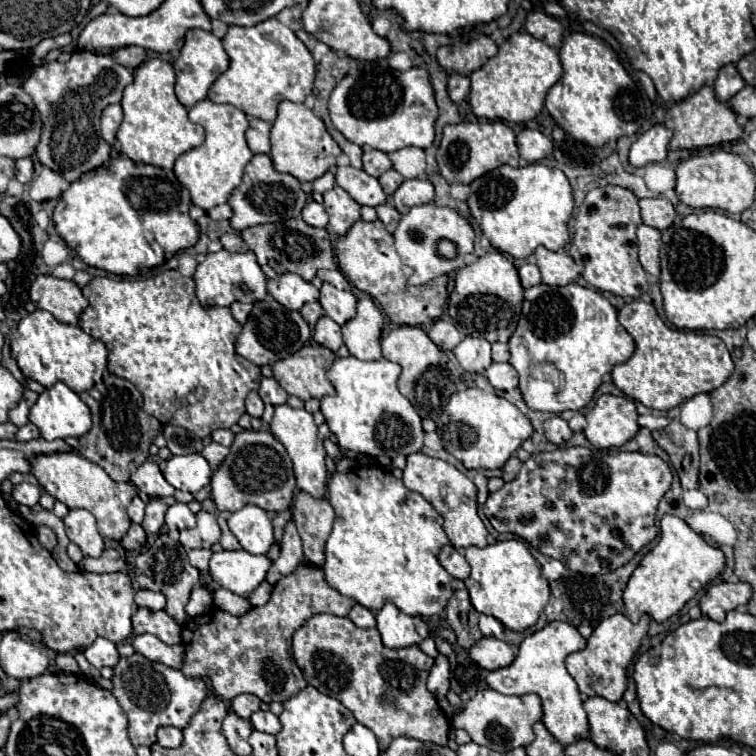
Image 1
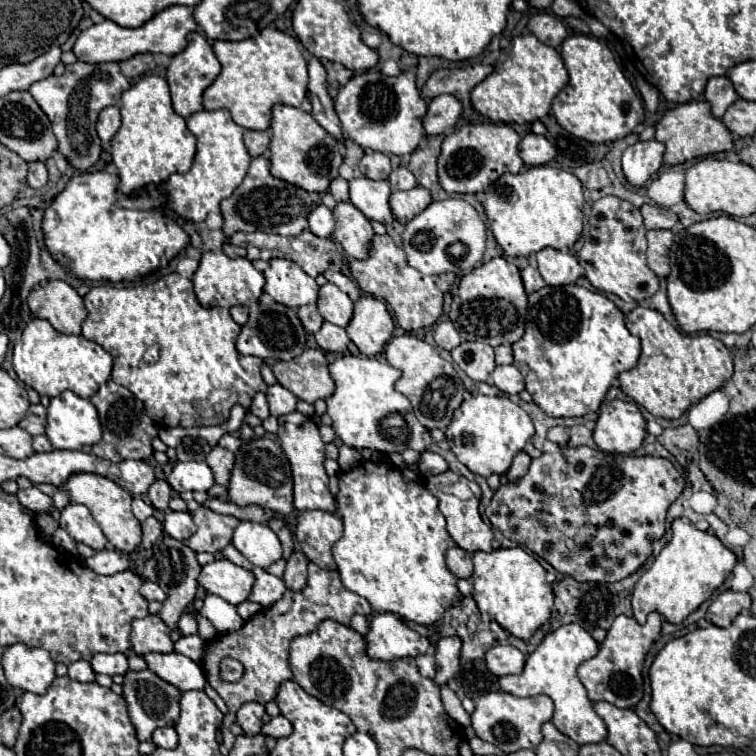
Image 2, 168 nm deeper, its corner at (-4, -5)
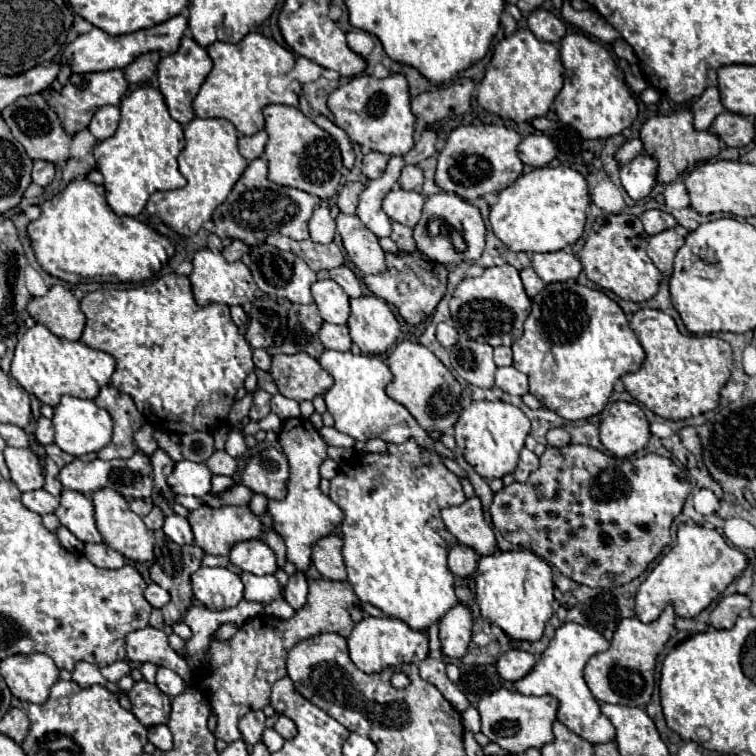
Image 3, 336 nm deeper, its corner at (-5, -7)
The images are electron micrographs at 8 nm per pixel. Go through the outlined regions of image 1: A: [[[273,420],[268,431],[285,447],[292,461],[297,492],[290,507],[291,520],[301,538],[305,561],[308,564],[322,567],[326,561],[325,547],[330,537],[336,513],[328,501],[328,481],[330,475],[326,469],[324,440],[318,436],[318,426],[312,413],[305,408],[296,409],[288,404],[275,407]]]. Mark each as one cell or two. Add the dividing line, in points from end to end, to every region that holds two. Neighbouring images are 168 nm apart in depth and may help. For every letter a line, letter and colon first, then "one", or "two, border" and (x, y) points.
A: two, border (297, 490), (308, 492), (317, 498), (326, 497)

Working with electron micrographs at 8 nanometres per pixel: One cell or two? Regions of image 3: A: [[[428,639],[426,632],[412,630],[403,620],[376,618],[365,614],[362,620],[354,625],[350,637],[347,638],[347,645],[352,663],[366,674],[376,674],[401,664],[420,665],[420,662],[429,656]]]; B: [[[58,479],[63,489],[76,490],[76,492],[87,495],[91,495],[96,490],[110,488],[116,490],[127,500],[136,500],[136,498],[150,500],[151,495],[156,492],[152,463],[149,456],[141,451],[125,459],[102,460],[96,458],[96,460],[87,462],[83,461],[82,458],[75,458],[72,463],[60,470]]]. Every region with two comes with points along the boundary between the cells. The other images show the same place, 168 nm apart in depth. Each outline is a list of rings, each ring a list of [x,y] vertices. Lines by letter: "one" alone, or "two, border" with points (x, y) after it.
A: one
B: one

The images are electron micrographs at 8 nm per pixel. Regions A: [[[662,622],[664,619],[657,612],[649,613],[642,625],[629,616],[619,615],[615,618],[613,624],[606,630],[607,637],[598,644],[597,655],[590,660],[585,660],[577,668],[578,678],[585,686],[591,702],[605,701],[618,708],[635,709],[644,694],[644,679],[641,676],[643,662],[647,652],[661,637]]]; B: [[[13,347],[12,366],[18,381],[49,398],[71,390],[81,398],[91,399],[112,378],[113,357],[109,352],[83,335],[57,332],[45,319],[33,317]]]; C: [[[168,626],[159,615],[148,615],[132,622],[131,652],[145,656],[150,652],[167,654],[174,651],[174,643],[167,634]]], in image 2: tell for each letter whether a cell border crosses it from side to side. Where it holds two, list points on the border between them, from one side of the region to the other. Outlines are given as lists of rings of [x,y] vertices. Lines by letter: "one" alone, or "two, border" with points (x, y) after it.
A: one
B: one
C: one

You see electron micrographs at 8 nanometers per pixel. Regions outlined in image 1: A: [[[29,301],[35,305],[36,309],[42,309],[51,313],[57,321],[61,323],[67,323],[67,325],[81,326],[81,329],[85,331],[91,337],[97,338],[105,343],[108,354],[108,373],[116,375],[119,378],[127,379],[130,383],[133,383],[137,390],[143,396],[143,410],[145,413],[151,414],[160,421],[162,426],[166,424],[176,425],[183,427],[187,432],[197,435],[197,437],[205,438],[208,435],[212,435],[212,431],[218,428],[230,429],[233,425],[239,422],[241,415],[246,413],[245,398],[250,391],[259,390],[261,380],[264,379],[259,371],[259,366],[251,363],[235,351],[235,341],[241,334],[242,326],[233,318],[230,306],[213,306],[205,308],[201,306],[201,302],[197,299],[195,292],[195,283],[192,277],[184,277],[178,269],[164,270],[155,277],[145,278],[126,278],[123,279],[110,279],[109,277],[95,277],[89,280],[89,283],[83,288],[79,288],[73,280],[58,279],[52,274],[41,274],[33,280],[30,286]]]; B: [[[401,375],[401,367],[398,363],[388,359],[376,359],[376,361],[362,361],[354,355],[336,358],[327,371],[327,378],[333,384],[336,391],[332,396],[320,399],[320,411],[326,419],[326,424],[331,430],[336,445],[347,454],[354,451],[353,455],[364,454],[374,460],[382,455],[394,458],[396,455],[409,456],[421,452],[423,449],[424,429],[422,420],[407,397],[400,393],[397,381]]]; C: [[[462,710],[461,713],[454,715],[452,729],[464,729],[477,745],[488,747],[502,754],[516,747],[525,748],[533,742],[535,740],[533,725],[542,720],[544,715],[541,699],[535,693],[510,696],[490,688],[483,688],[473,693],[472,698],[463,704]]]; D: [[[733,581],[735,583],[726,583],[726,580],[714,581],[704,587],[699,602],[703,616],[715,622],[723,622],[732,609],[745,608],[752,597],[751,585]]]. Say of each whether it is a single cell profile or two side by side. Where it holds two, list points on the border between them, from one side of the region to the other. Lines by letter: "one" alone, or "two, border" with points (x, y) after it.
A: two, border (82, 288), (81, 291), (86, 298), (87, 305), (79, 315), (78, 325)
B: one
C: one
D: one

